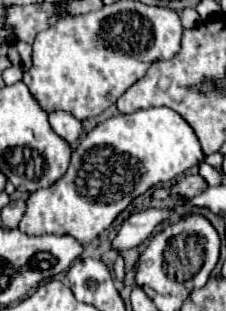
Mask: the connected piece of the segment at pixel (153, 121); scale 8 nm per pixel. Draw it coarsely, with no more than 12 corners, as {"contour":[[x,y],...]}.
{"contour":[[170,108],[116,114],[26,200],[28,236],[88,246],[204,162]]}

